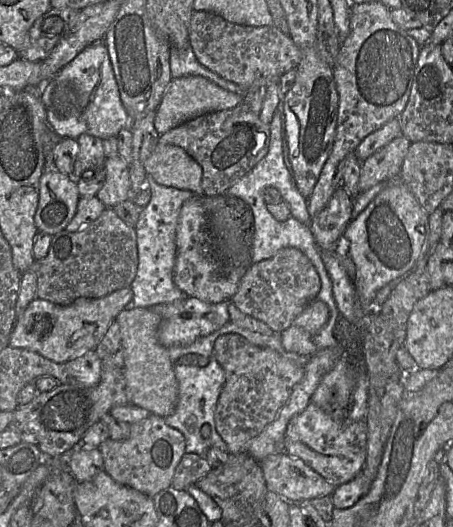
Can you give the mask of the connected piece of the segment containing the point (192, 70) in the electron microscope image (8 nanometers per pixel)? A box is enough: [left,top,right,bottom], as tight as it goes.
[170,45,248,97]

